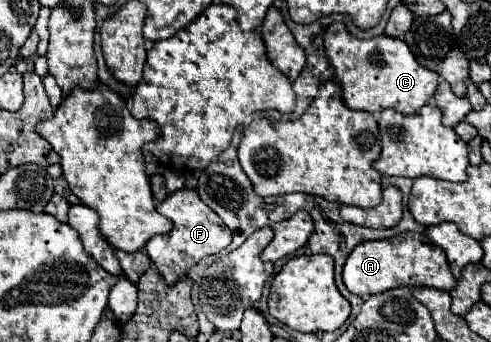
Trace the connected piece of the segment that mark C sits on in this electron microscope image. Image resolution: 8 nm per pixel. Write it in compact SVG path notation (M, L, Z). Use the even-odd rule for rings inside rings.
M335 21L325 31L325 55L335 69L337 83L343 91L343 103L349 109L377 113L381 109L395 109L403 113L419 111L437 89L439 75L421 67L407 43L387 35L373 39L357 39L347 33L343 23Z

